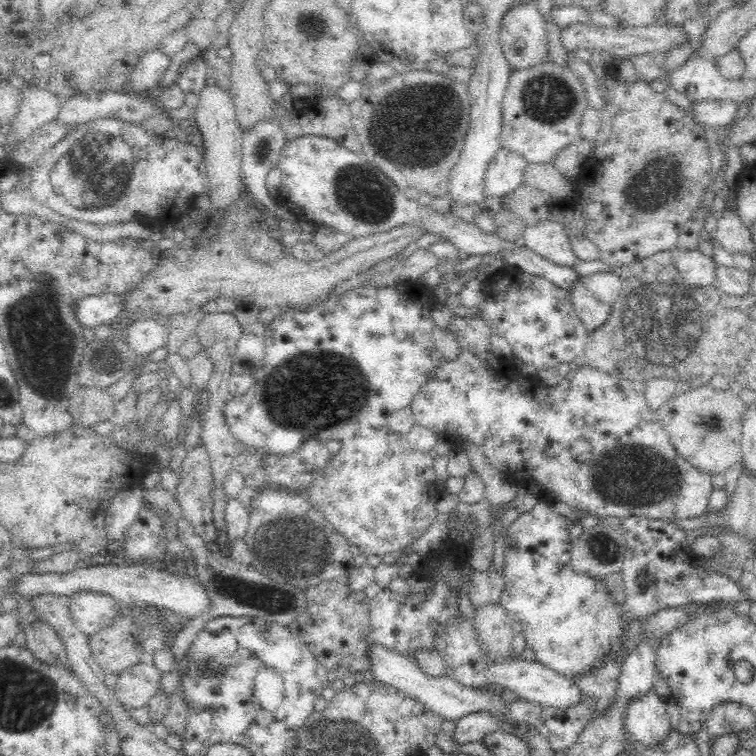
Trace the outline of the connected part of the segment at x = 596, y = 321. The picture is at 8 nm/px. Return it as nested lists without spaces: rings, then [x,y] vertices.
[[[582,278],[576,279],[567,291],[578,313],[578,317],[581,318],[588,332],[593,328],[598,328],[609,317],[611,304],[600,302],[600,300],[586,288],[586,285],[582,282]]]

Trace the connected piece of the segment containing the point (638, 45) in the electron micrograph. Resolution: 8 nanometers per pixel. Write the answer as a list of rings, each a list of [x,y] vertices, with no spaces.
[[[656,24],[646,27],[628,26],[615,28],[602,26],[574,28],[574,26],[568,26],[560,32],[560,39],[562,46],[571,54],[579,48],[585,48],[591,52],[594,52],[594,50],[608,52],[612,58],[631,58],[633,55],[646,54],[654,51],[665,53],[670,48],[680,47],[688,43],[684,29],[680,29],[680,27],[658,27]]]

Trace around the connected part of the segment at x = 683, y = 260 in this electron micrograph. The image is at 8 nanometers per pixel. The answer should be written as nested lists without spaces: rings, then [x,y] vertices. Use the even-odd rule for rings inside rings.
[[[674,248],[671,251],[673,260],[679,275],[692,287],[710,287],[715,279],[718,266],[709,256],[702,254],[698,249],[686,250]]]

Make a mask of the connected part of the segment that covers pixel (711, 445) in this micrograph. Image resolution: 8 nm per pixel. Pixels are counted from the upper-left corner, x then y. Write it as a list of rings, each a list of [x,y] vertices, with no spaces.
[[[707,385],[690,388],[684,393],[675,393],[655,411],[678,454],[701,472],[706,472],[711,476],[724,474],[726,470],[742,462],[742,420],[743,414],[747,411],[747,396],[741,391],[738,390],[734,396],[732,389],[731,392],[720,392]]]

